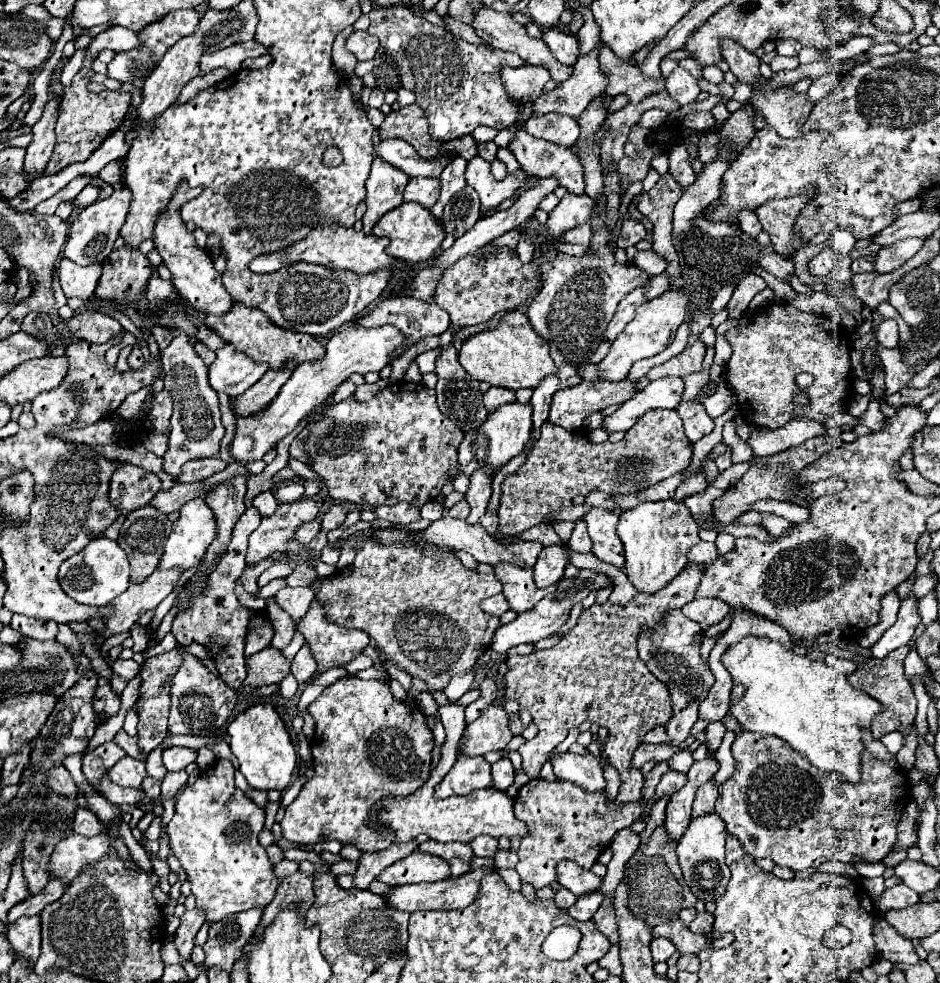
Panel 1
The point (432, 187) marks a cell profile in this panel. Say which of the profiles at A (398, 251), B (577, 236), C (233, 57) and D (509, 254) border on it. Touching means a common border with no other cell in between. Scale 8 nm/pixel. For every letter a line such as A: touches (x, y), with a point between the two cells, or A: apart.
A: touches (419, 204)
B: apart
C: apart
D: apart

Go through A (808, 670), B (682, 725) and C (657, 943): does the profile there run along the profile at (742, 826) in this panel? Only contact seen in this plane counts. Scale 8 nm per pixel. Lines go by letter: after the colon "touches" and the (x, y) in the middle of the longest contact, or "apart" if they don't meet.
A: touches (809, 759)
B: apart
C: apart

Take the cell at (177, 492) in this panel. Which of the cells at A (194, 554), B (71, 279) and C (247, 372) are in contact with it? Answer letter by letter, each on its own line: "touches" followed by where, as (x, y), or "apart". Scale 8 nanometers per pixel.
A: touches (190, 500)
B: apart
C: apart

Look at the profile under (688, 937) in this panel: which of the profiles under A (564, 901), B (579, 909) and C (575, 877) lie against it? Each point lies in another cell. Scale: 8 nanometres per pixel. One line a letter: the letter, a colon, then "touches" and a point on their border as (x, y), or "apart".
A: apart
B: apart
C: apart

